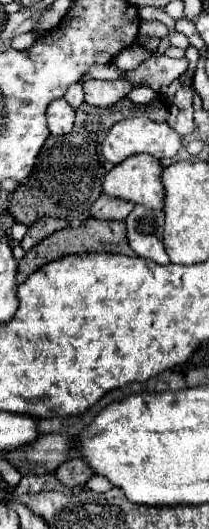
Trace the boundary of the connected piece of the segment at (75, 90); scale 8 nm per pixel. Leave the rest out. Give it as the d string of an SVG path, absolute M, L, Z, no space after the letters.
M78 81L78 83L74 83L74 85L70 85L68 87L68 91L66 91L66 95L64 95L64 99L76 109L78 105L82 105L84 103L84 93L82 93L82 83Z

